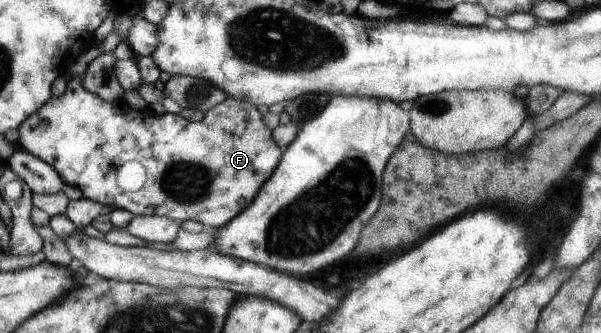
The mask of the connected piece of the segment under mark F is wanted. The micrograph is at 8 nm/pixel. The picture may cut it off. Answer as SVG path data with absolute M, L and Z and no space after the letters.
M80 75L70 77L66 84L66 91L60 96L53 96L39 112L35 112L30 118L27 118L19 126L18 130L17 145L30 154L52 164L62 175L62 178L65 179L66 184L78 187L82 191L84 198L106 206L113 206L116 209L128 210L134 215L158 215L173 218L181 223L184 220L196 220L196 222L203 224L204 227L210 227L211 229L224 226L251 203L251 200L258 194L260 187L275 171L279 160L283 156L283 149L275 143L271 130L264 124L263 116L260 115L256 106L248 101L239 101L228 97L203 113L202 120L189 121L184 120L183 114L165 113L158 115L151 112L148 107L142 110L135 110L130 108L123 99L112 102L105 101L84 86L83 78Z

